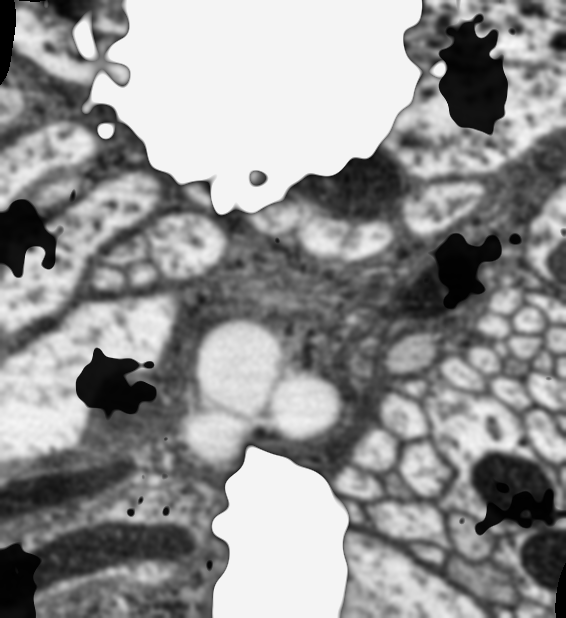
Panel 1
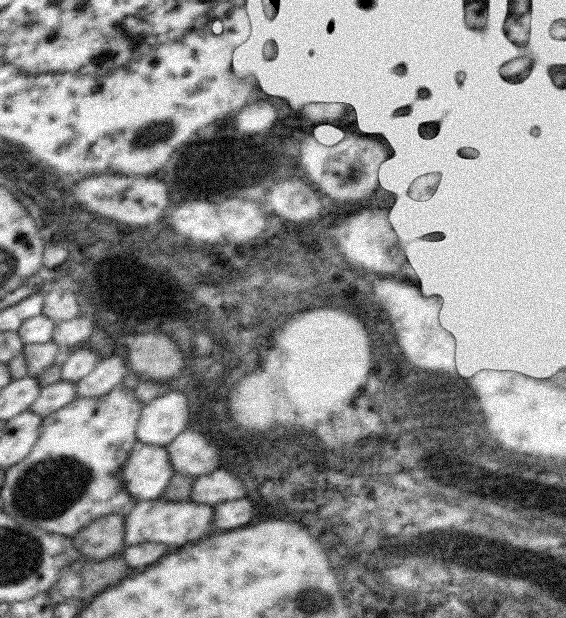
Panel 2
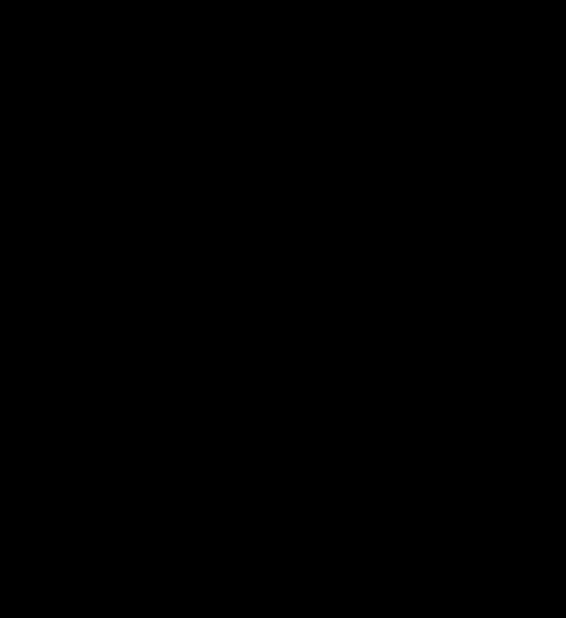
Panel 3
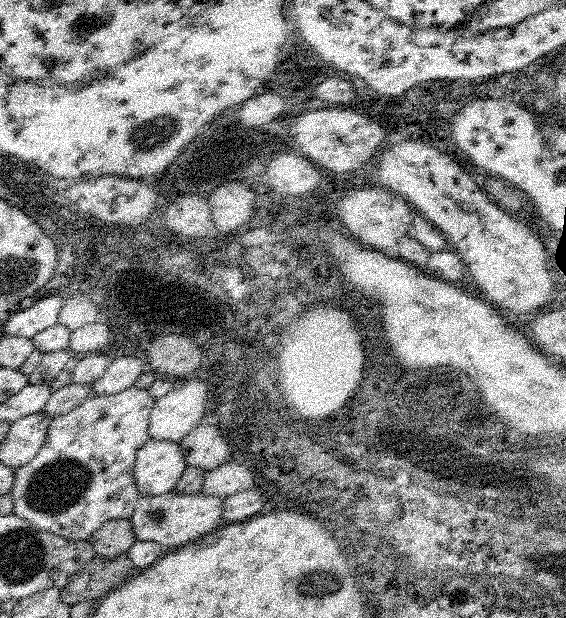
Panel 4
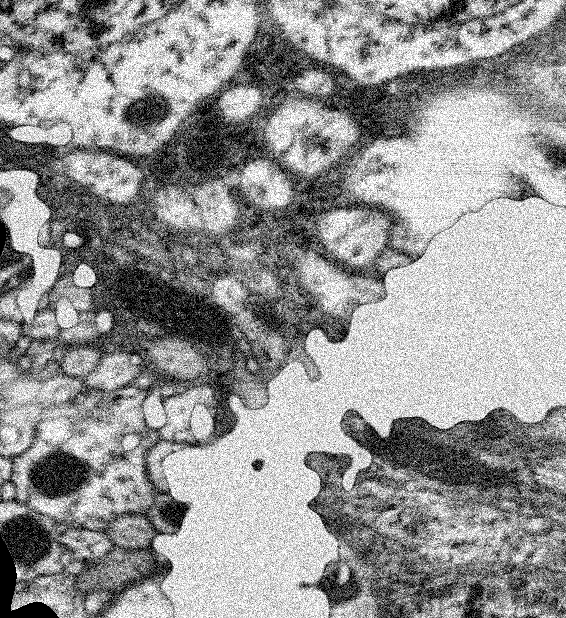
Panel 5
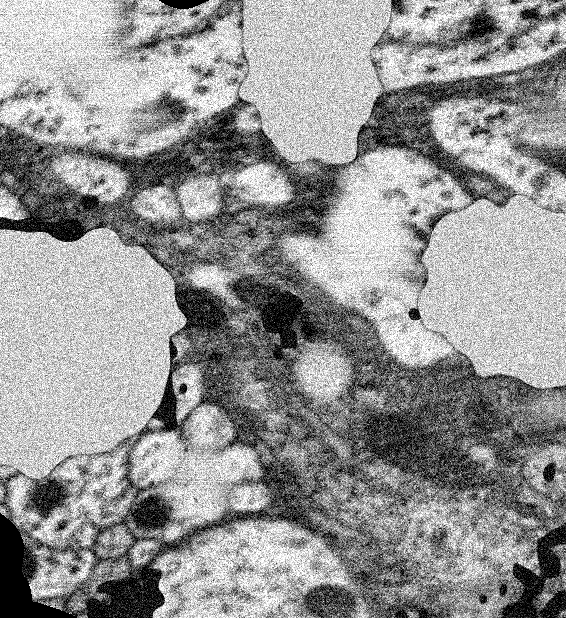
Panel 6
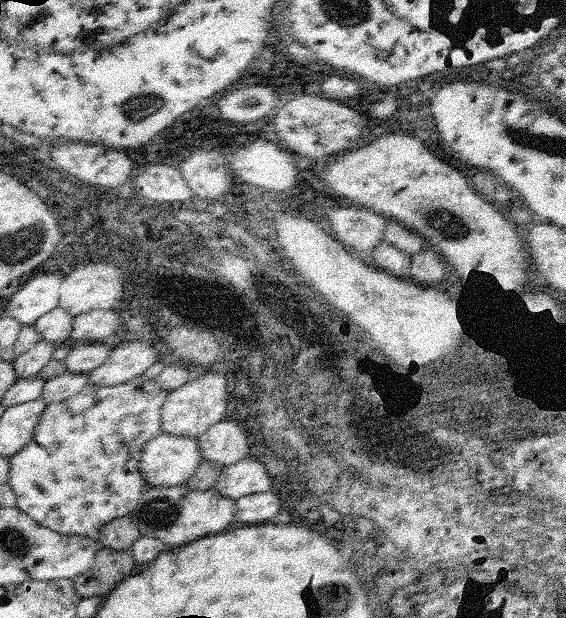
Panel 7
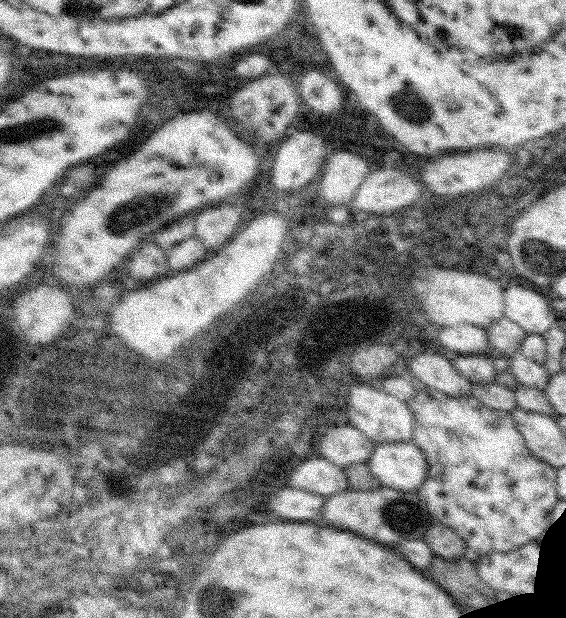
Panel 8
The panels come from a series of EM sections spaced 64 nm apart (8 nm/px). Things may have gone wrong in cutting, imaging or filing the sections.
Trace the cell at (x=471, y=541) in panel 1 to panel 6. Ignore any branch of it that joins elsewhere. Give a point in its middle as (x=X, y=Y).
(x=113, y=542)

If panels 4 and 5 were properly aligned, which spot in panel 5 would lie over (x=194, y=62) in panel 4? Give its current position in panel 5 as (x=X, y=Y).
(x=178, y=47)

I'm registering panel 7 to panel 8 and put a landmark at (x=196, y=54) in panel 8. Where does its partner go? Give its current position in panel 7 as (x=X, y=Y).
(x=392, y=73)

